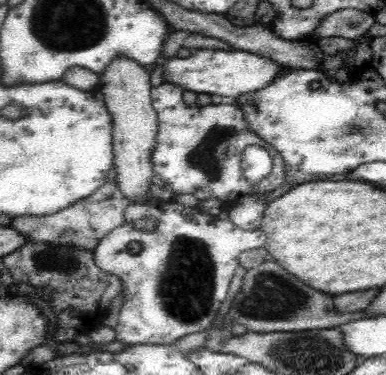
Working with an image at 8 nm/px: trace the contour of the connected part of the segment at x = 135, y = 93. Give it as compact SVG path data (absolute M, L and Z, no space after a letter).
M117 56L99 76L99 86L103 92L103 100L107 110L113 118L113 154L115 154L115 170L117 170L117 184L123 196L127 198L141 198L145 196L147 202L155 202L151 196L151 178L155 176L151 166L151 154L157 144L157 130L159 130L159 116L153 108L151 96L151 70L145 70L141 64L127 56Z

